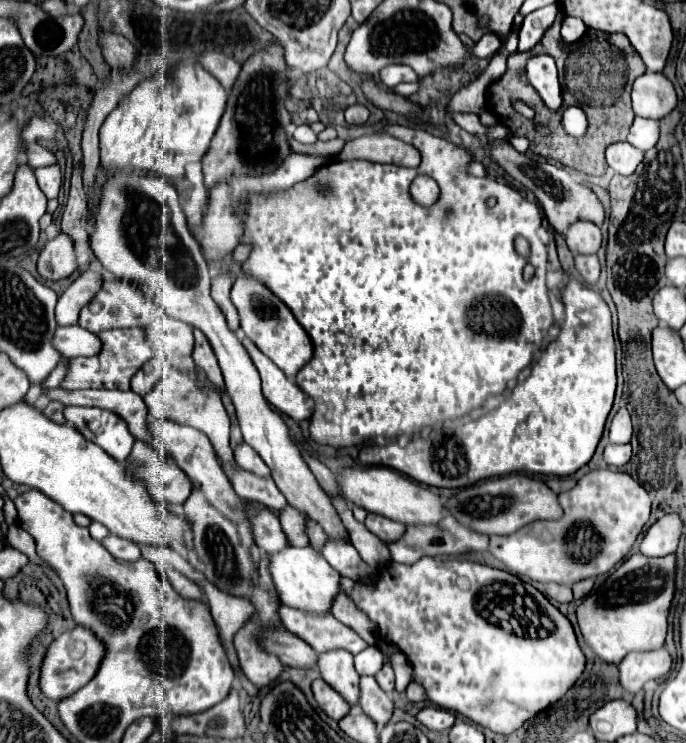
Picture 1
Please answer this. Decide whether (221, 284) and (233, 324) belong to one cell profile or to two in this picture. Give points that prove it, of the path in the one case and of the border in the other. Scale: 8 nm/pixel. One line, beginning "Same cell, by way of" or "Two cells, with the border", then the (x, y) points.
Same cell, by way of (226, 304)

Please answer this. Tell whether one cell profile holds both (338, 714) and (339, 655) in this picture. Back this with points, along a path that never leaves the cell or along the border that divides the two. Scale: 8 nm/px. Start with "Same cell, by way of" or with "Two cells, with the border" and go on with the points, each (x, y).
Two cells, with the border (318, 675), (332, 686), (340, 696), (344, 697), (344, 700), (348, 702), (352, 710)

